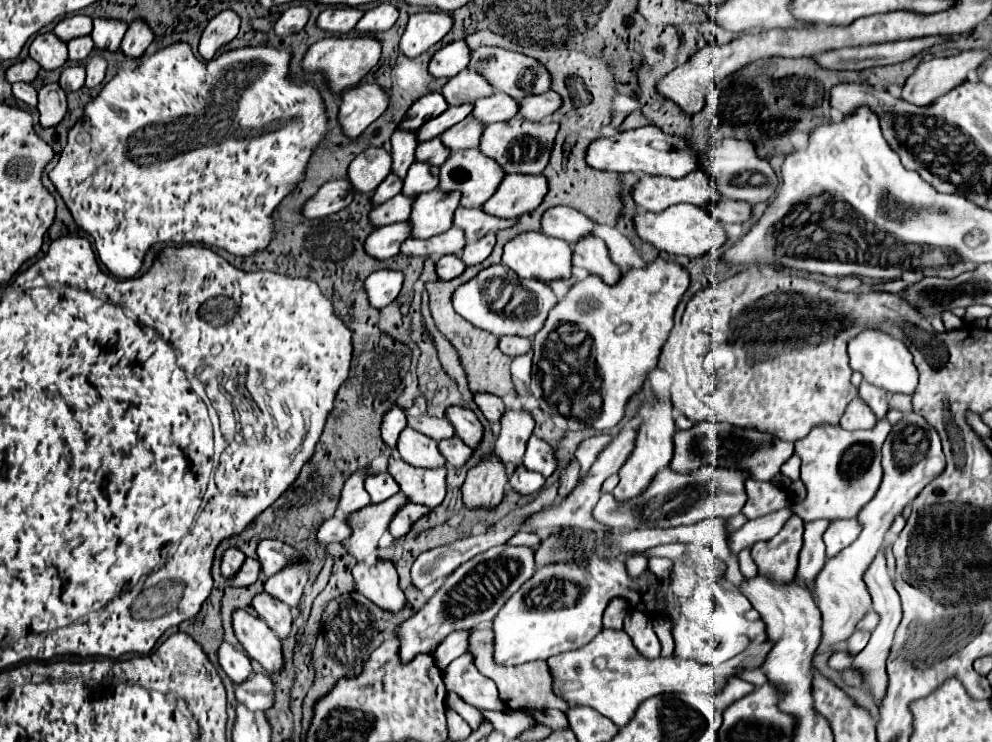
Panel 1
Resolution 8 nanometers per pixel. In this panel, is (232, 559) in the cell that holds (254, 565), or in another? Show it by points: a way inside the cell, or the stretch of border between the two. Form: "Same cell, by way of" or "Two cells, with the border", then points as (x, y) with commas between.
Two cells, with the border (228, 582), (233, 577), (236, 577), (236, 574), (240, 571), (241, 565), (244, 564), (244, 560), (247, 558)

